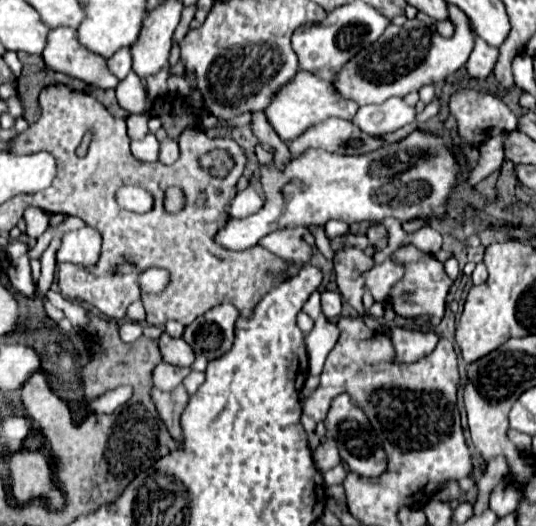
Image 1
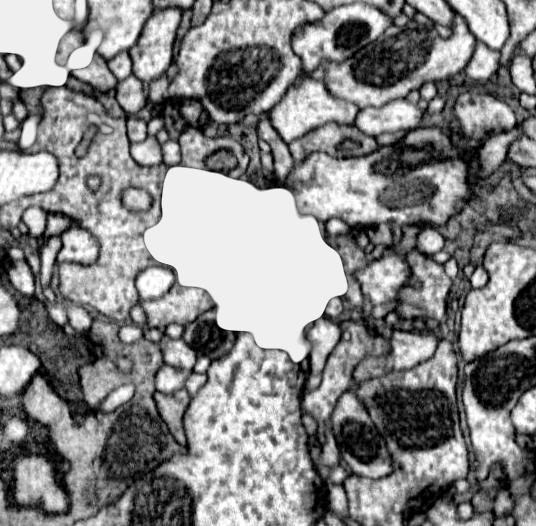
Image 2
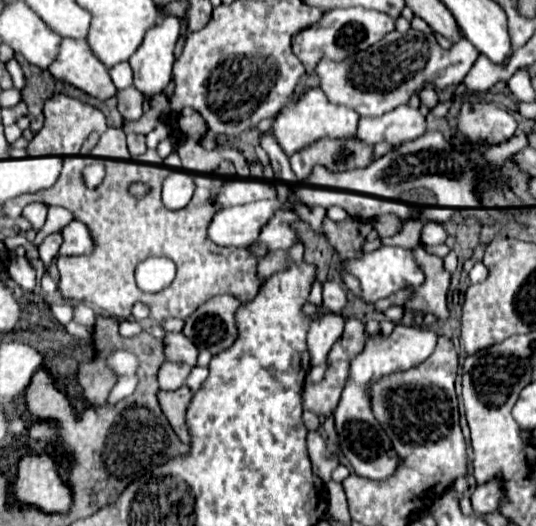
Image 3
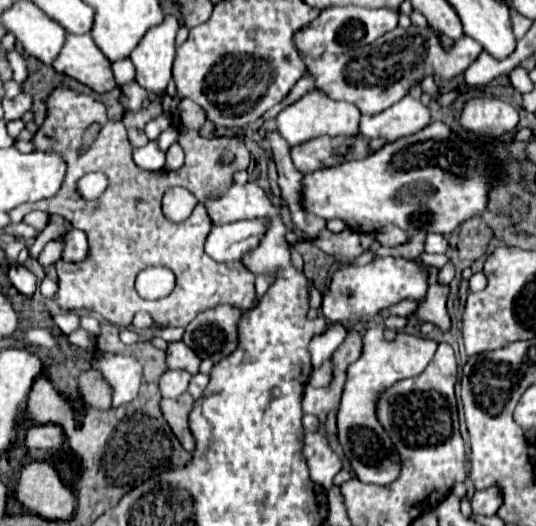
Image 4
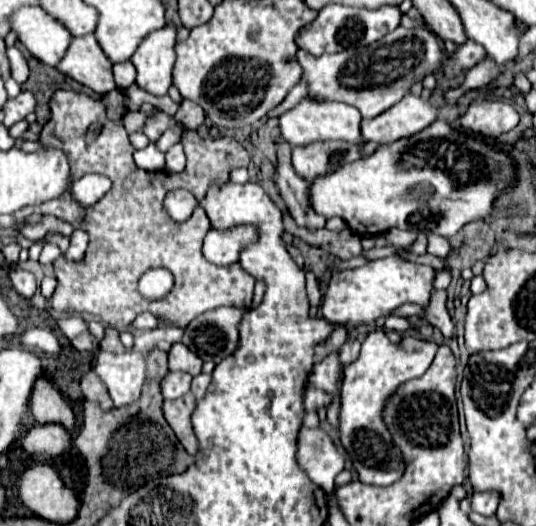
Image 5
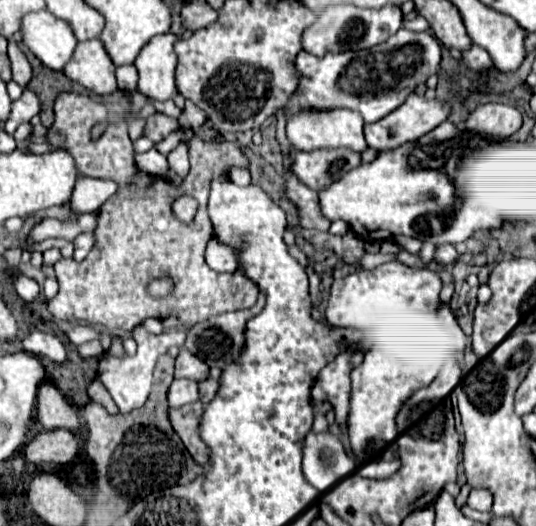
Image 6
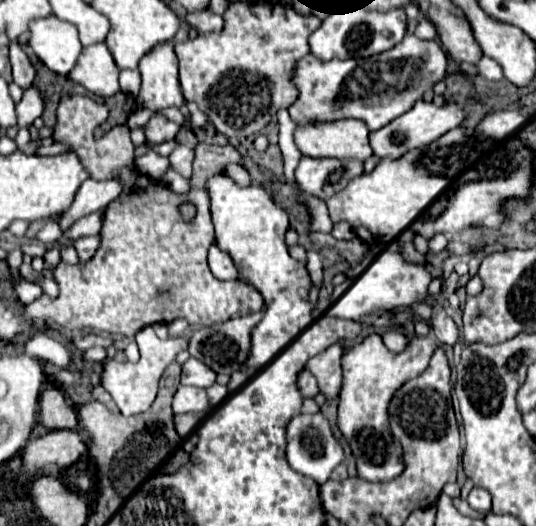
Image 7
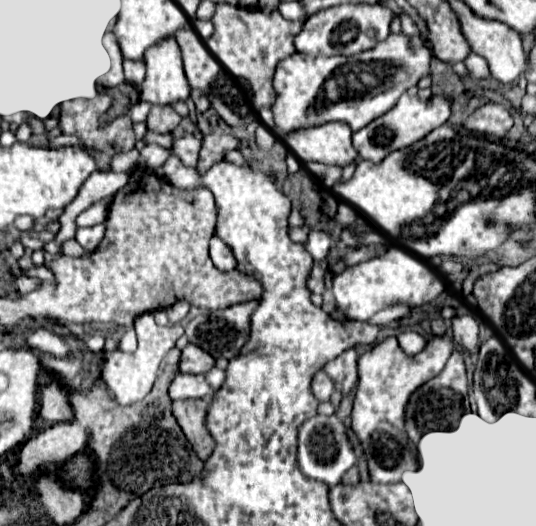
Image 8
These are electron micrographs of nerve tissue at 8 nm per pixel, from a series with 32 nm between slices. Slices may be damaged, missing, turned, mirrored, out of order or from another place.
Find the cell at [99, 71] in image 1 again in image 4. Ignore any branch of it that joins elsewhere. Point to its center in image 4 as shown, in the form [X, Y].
[81, 59]

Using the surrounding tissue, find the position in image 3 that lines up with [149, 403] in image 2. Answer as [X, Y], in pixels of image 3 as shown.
[149, 398]

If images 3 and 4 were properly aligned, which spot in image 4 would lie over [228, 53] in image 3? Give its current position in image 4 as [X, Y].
[228, 48]

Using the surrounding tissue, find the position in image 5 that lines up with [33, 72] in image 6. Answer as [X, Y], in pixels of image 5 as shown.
[31, 70]

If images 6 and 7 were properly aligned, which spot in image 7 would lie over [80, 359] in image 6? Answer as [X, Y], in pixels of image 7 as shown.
[82, 362]

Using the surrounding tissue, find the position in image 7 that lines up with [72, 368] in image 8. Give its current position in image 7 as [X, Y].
[74, 377]

